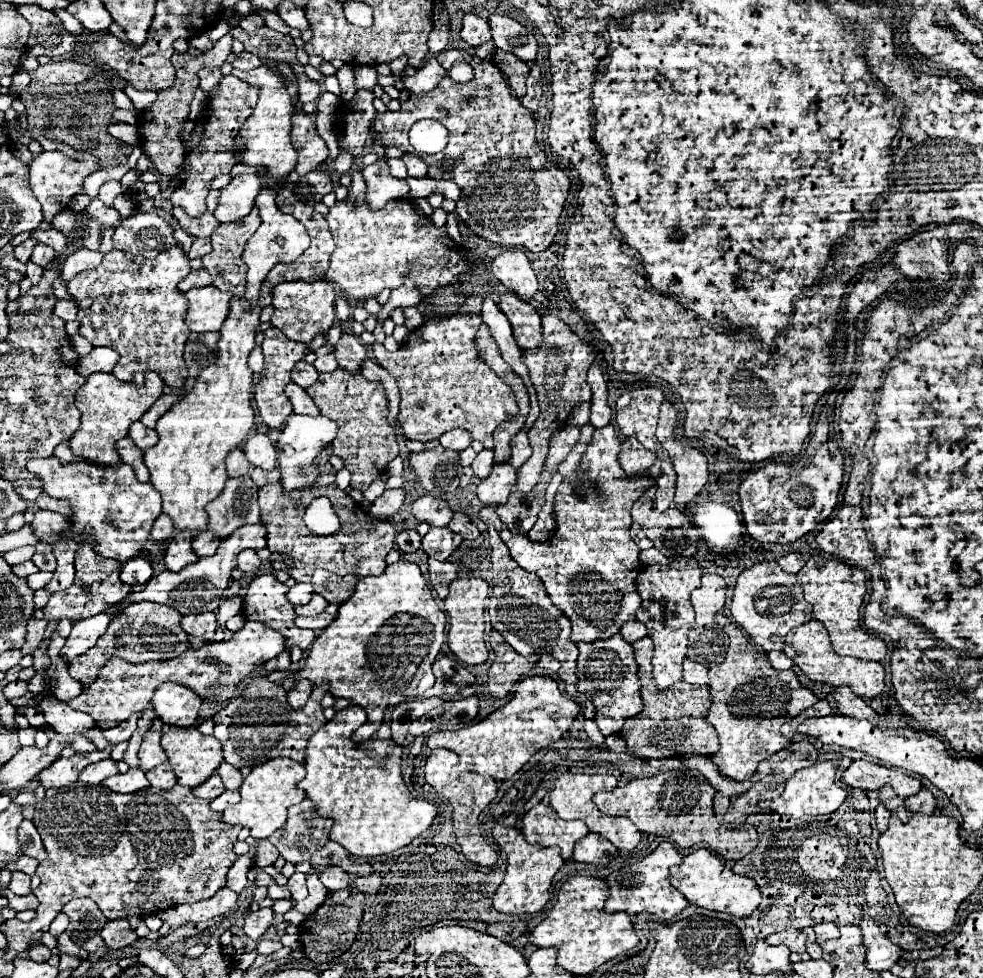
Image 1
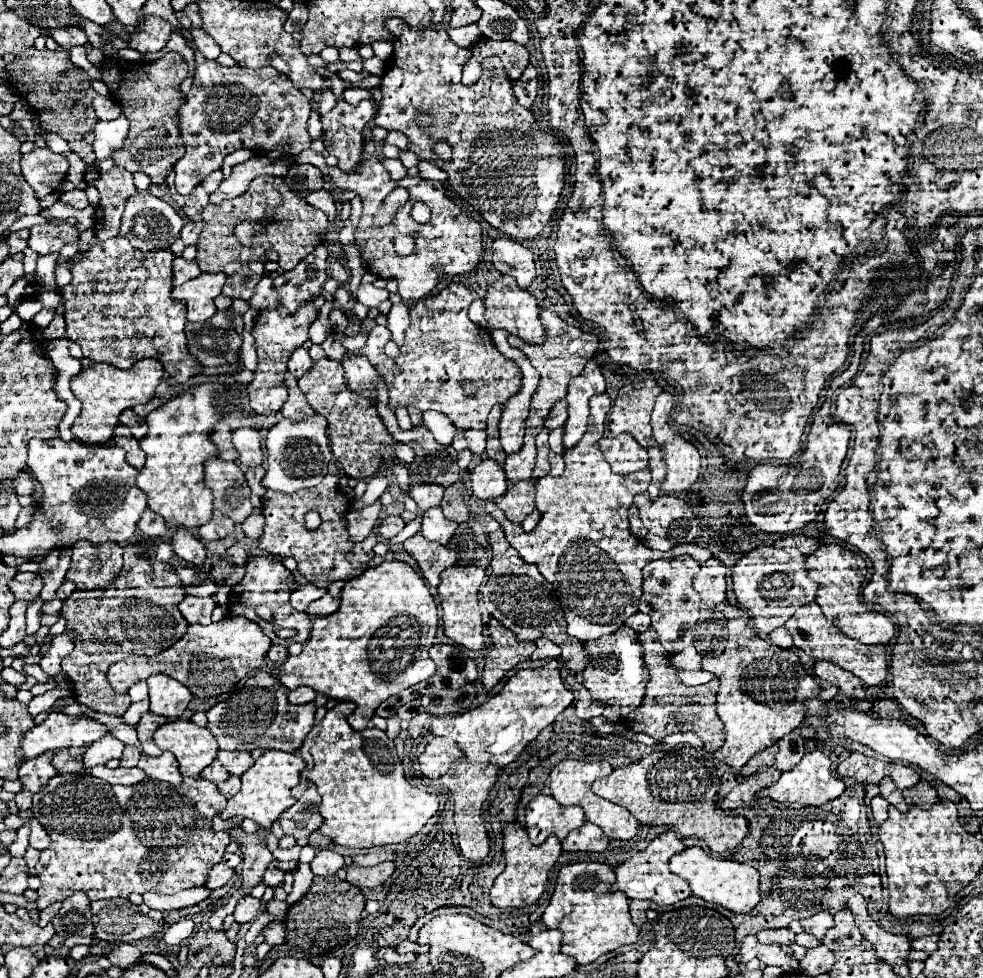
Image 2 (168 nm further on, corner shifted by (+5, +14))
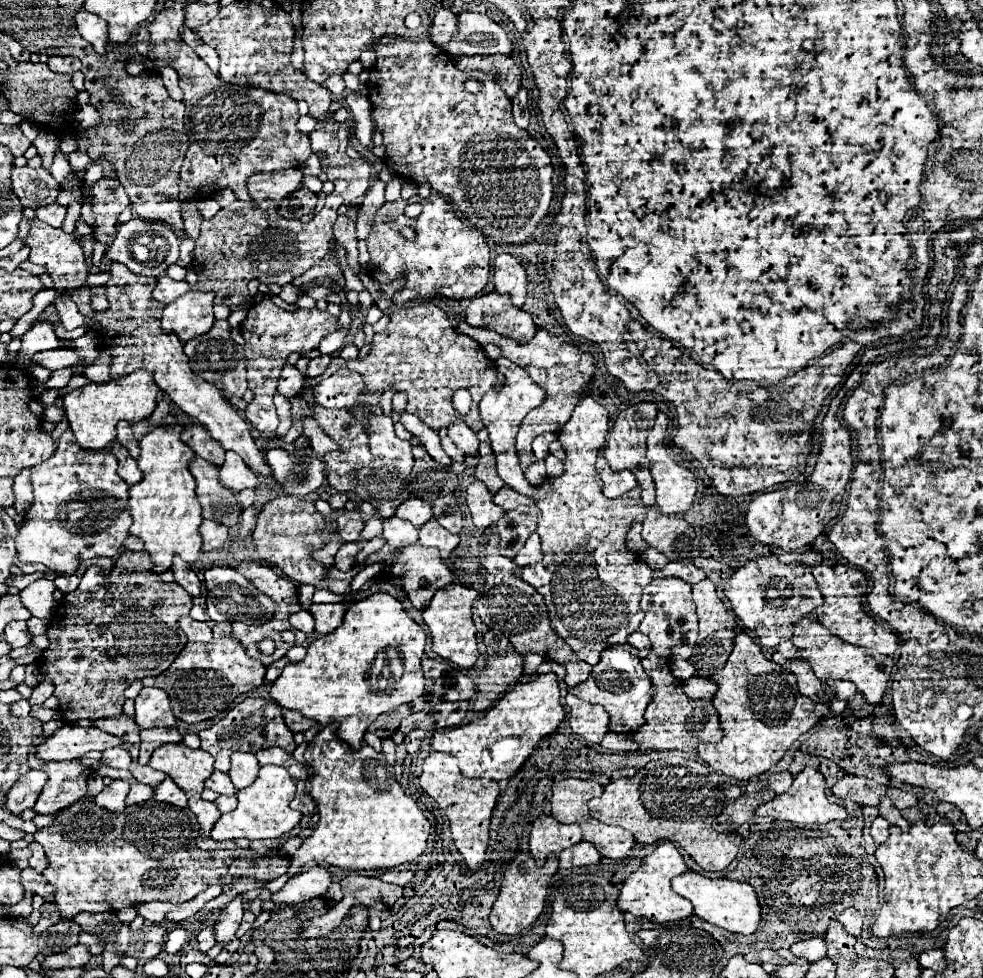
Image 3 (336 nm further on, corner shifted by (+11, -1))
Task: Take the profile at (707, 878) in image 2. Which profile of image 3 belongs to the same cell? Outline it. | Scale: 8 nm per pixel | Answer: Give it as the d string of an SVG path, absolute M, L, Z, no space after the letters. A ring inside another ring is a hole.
M687 870L671 880L671 888L693 904L693 914L697 914L699 918L703 918L719 928L725 928L729 932L753 934L761 920L757 894L755 894L753 886L747 882L737 882L737 880L729 880L729 878L705 878L693 870Z

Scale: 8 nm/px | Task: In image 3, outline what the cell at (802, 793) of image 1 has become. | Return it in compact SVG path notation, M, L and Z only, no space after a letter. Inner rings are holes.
M805 768L795 776L793 786L787 792L775 796L767 804L761 804L757 808L757 816L771 816L775 820L789 820L789 822L795 822L795 824L805 828L805 826L811 826L811 824L825 824L829 820L845 820L847 810L841 808L839 804L829 802L827 794L825 794L825 778L823 778L823 774L819 770L815 770L815 768Z

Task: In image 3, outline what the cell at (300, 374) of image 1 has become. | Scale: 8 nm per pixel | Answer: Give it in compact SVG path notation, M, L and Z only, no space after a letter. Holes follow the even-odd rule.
M285 364L283 366L283 372L281 372L281 378L279 378L279 394L287 396L287 398L293 398L297 396L303 386L305 386L305 376L297 370L297 366L291 366L291 364Z

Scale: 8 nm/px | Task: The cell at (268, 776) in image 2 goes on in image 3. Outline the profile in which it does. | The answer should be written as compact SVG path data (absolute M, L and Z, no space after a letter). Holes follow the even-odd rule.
M263 766L257 780L245 790L237 792L239 804L233 812L223 814L211 830L213 840L235 840L235 838L277 838L289 832L299 820L301 812L289 808L289 802L295 796L295 780L281 766Z

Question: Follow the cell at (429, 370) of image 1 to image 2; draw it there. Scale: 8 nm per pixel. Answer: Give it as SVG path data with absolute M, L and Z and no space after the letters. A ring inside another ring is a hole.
M449 283L441 291L415 301L409 307L411 323L405 329L405 345L401 347L401 353L395 359L385 359L385 353L383 353L383 345L387 341L385 327L379 327L379 325L373 327L365 347L359 349L357 353L367 357L381 373L383 381L387 383L389 409L393 407L415 407L419 411L433 409L447 415L457 429L485 429L485 421L491 407L497 403L505 403L509 397L513 397L513 393L521 385L521 369L513 361L505 359L495 349L495 345L491 345L491 335L479 329L479 325L475 325L467 317L467 309L471 303L473 303L473 293L465 285L457 285L457 283ZM461 383L475 383L479 387L479 393L475 393L475 397L467 397L463 393Z

